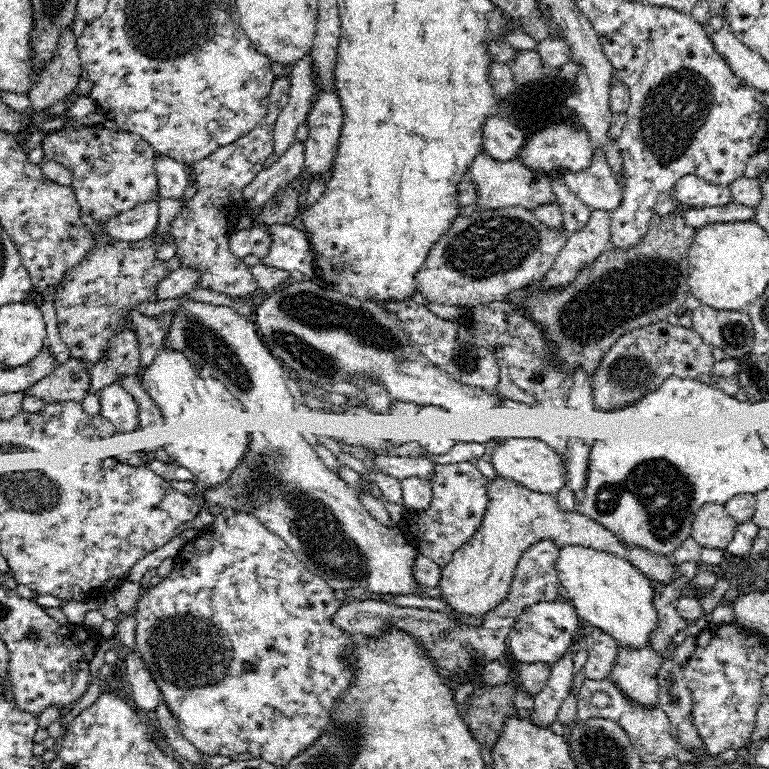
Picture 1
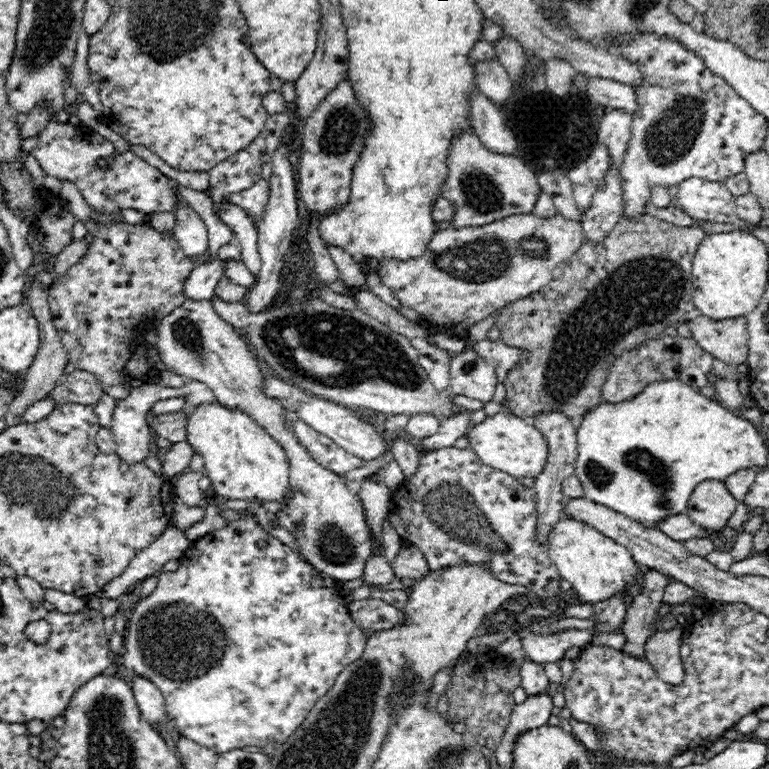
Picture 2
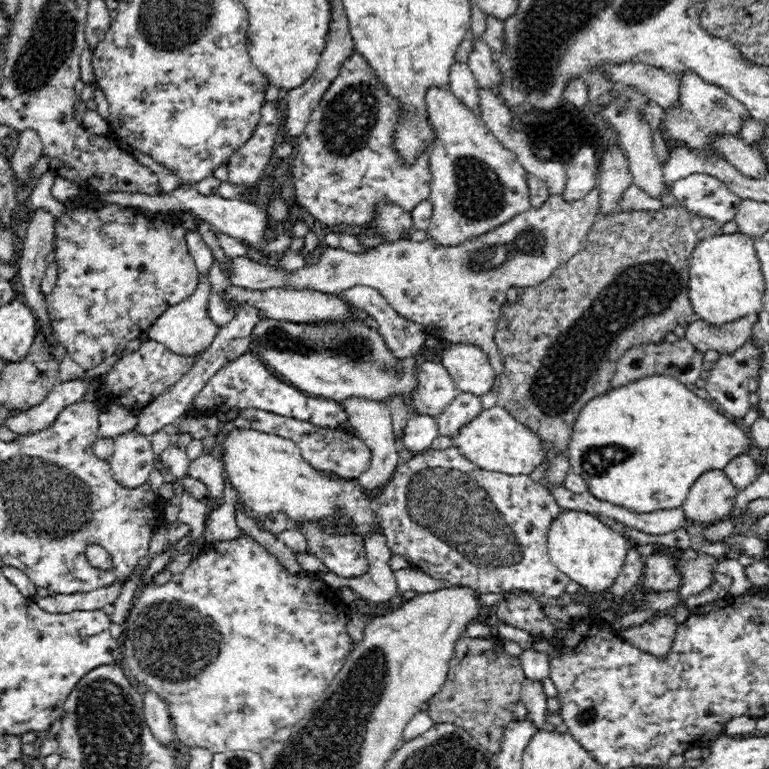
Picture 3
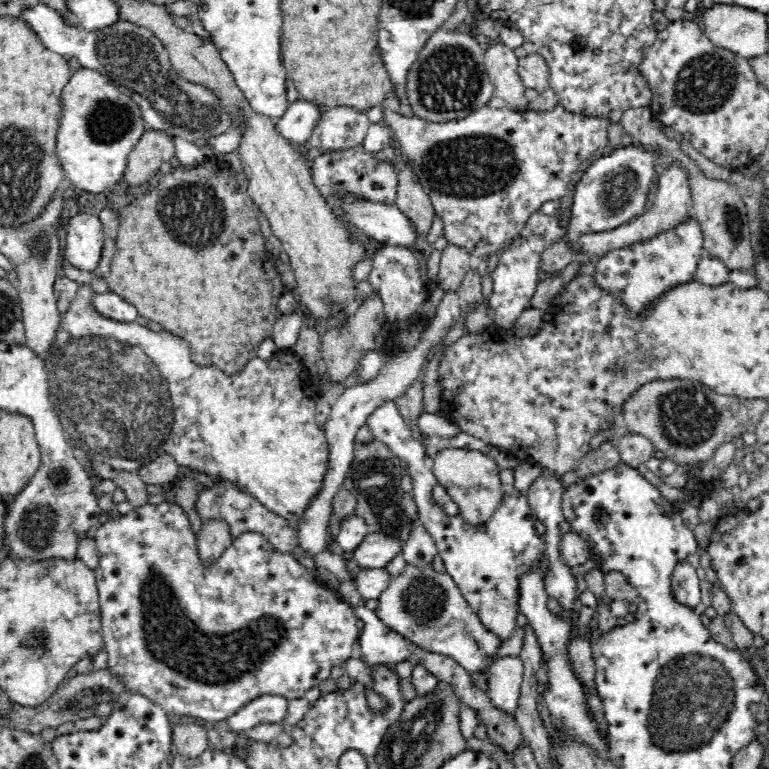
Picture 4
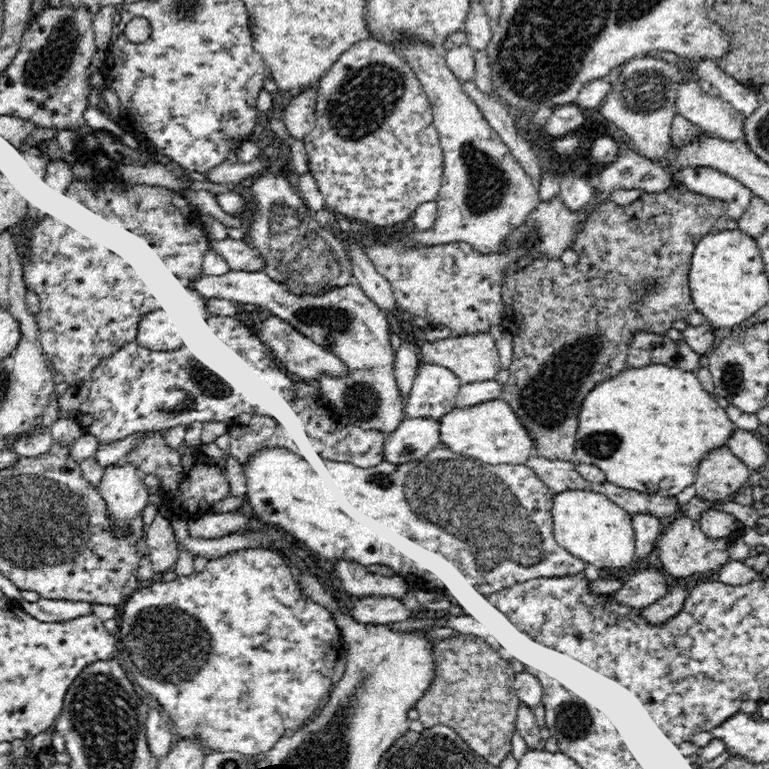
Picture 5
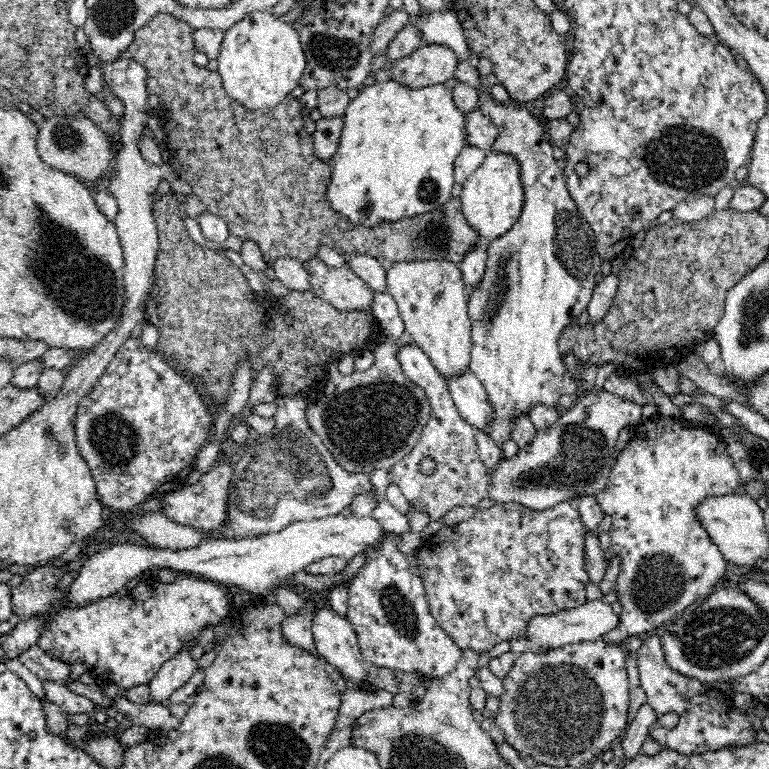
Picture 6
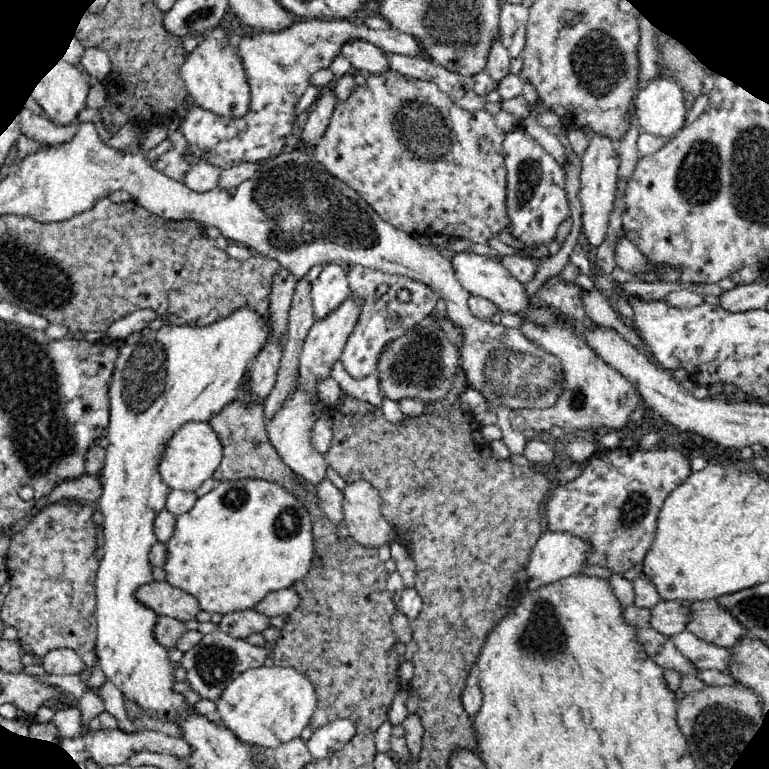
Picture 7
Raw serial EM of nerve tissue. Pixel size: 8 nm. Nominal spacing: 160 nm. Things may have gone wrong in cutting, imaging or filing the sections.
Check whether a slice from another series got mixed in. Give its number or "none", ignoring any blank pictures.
4

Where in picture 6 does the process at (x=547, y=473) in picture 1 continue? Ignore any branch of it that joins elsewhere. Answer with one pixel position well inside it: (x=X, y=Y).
(x=430, y=294)

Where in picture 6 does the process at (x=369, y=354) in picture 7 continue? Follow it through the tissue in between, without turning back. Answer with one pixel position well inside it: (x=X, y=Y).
(x=464, y=455)

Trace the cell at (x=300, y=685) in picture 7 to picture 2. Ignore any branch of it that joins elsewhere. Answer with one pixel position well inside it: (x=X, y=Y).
(x=730, y=271)

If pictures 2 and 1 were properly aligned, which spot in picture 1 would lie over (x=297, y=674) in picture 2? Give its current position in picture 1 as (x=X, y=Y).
(x=298, y=686)

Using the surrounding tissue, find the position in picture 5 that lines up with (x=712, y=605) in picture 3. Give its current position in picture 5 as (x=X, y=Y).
(x=725, y=592)

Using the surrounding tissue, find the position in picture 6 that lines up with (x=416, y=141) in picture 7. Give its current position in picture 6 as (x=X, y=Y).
(x=519, y=590)

